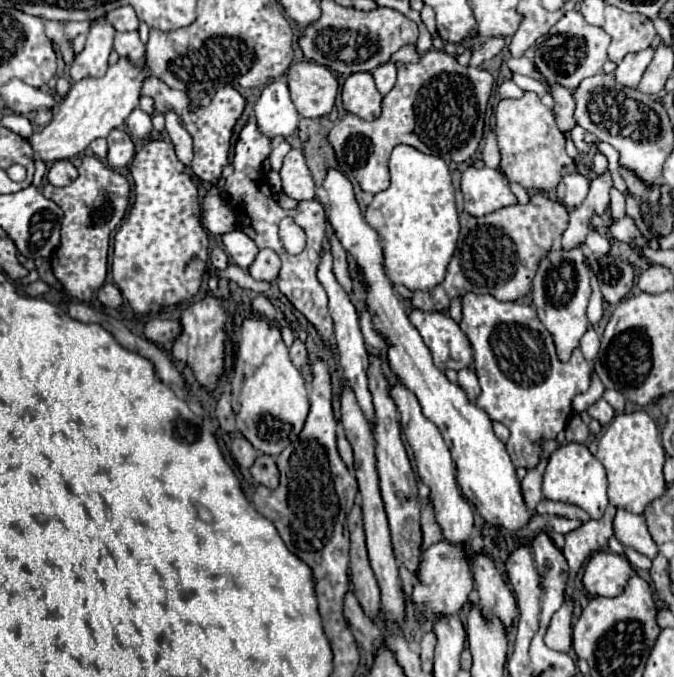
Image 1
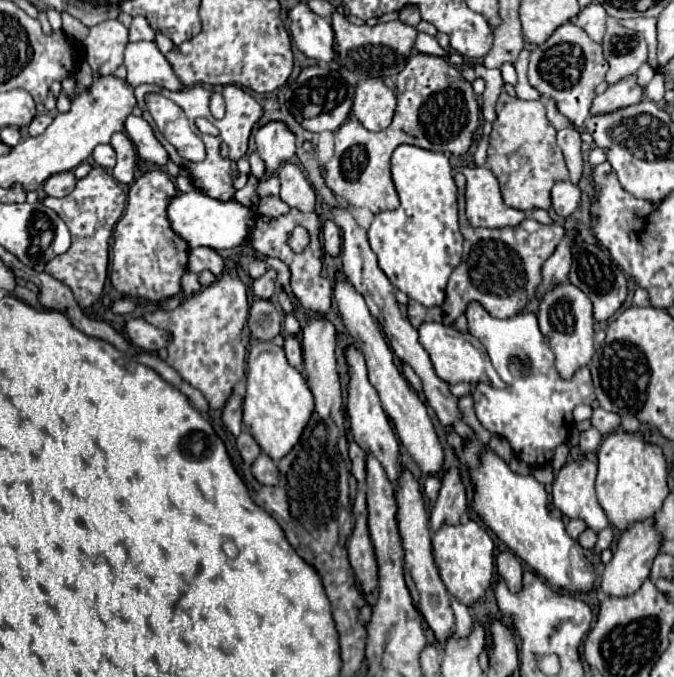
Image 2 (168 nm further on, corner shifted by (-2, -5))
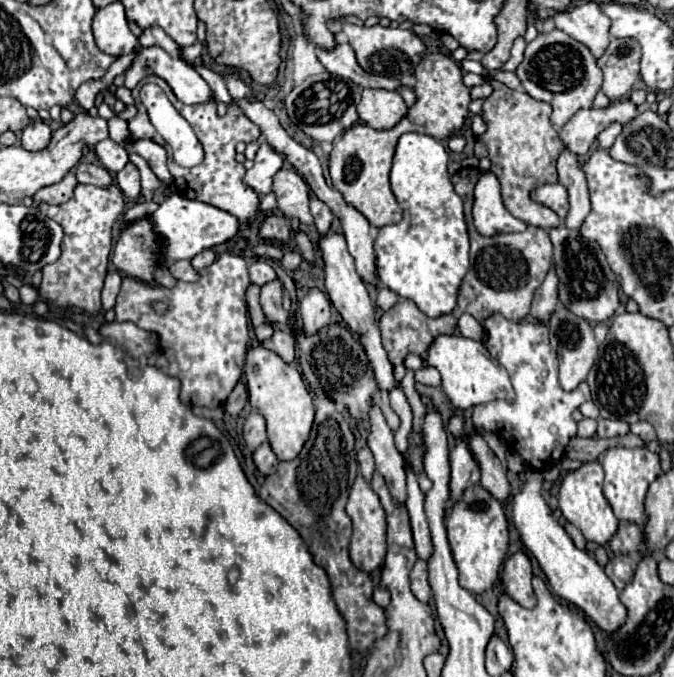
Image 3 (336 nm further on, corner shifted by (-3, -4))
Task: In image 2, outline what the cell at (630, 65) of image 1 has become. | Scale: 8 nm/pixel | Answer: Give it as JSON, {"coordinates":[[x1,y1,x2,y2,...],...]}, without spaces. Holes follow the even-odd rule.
{"coordinates":[[628,75,628,79,620,79,620,83,608,85,608,89,594,99,590,113,594,115,610,113,620,107,640,103,642,99,644,99,644,87,638,83,636,75]]}

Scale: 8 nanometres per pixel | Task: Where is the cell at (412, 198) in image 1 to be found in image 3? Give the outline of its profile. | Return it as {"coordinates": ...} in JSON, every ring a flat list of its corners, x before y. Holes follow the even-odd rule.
{"coordinates":[[407,132,399,138,389,180,391,190,399,206,403,208,403,220,399,224,379,228,379,236,375,240,379,280,397,296,413,300,417,308,429,318,439,318,453,312,453,308,457,306,459,286,469,270,469,234,463,216,463,200,453,190,447,174,447,162,449,152,443,142,417,132]]}

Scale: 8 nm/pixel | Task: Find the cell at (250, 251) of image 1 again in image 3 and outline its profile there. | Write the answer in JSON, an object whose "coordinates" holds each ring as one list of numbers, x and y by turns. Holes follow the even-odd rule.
{"coordinates":[[257,260,249,266,249,276,251,276,251,282,257,284,257,286,263,286,265,282,271,282,271,280,277,280,277,274,275,270,265,262,265,260]]}

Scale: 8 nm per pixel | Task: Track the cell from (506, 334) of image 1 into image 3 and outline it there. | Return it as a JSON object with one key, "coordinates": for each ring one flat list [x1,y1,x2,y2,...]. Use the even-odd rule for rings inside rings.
{"coordinates":[[493,314,481,322,485,328,485,346,497,358,513,384,513,400,493,400,473,408,473,424,501,436,507,446,523,458,533,470,547,470,555,466,569,440,577,434,577,422,571,418,583,402,591,400,587,382,573,392,565,392,557,380,557,354,549,346,549,328,539,322,511,322,501,314]]}

